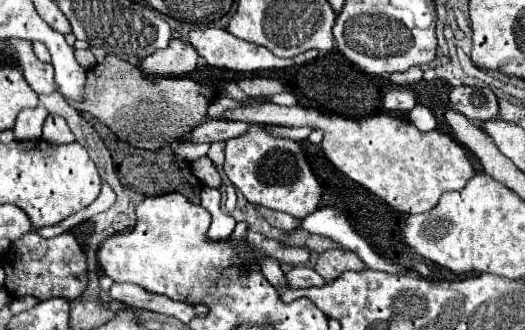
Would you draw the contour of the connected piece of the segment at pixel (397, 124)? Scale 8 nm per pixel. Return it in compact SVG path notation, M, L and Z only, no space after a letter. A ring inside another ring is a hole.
M261 103L259 107L239 107L239 111L231 111L231 115L225 115L233 121L249 121L249 123L265 123L265 125L285 125L285 127L311 127L323 131L323 153L327 159L349 179L357 181L361 187L369 189L373 195L387 201L393 209L401 213L427 213L431 211L441 193L461 189L465 183L475 175L467 153L463 145L459 145L453 137L441 133L441 131L427 131L421 133L411 121L391 115L369 115L365 119L345 119L339 115L327 115L317 109L305 109L305 107L281 107L275 103Z

